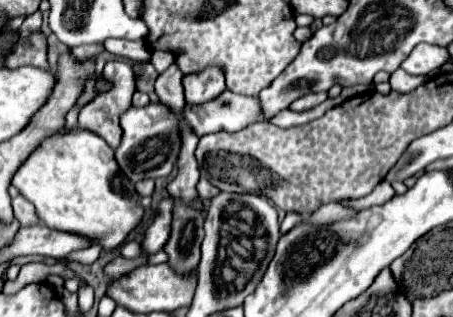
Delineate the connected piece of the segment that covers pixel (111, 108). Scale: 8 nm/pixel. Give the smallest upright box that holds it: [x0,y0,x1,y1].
[77,62,135,150]

